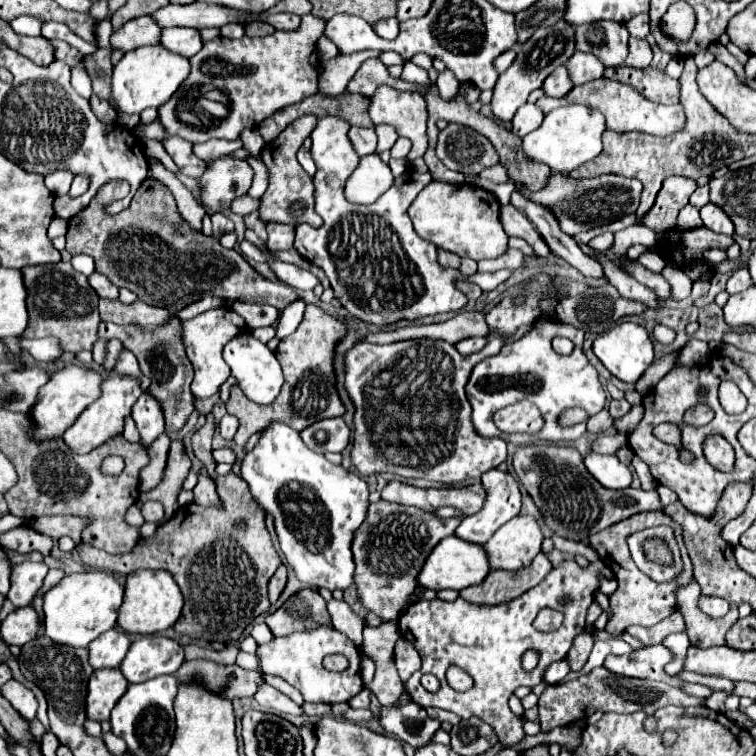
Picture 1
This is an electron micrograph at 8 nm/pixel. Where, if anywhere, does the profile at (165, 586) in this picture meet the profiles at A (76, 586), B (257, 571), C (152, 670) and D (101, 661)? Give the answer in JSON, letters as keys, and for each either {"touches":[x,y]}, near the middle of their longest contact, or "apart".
{"A":{"touches":[121,605]},"B":{"touches":[174,581]},"C":{"touches":[155,634]},"D":{"touches":[122,629]}}

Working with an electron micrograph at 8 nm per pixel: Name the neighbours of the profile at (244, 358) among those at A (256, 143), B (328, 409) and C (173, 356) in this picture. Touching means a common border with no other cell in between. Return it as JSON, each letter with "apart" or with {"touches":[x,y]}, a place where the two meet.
{"A":"apart","B":{"touches":[279,364]},"C":"apart"}

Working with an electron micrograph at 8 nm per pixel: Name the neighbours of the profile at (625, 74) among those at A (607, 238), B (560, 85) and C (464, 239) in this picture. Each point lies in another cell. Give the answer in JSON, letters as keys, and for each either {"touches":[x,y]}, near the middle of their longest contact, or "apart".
{"A":"apart","B":"apart","C":"apart"}

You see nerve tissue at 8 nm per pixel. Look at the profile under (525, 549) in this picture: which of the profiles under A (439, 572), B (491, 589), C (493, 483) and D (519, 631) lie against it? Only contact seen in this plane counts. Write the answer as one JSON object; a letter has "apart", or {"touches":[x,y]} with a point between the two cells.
{"A":{"touches":[487,556]},"B":{"touches":[517,569]},"C":{"touches":[500,527]},"D":"apart"}

